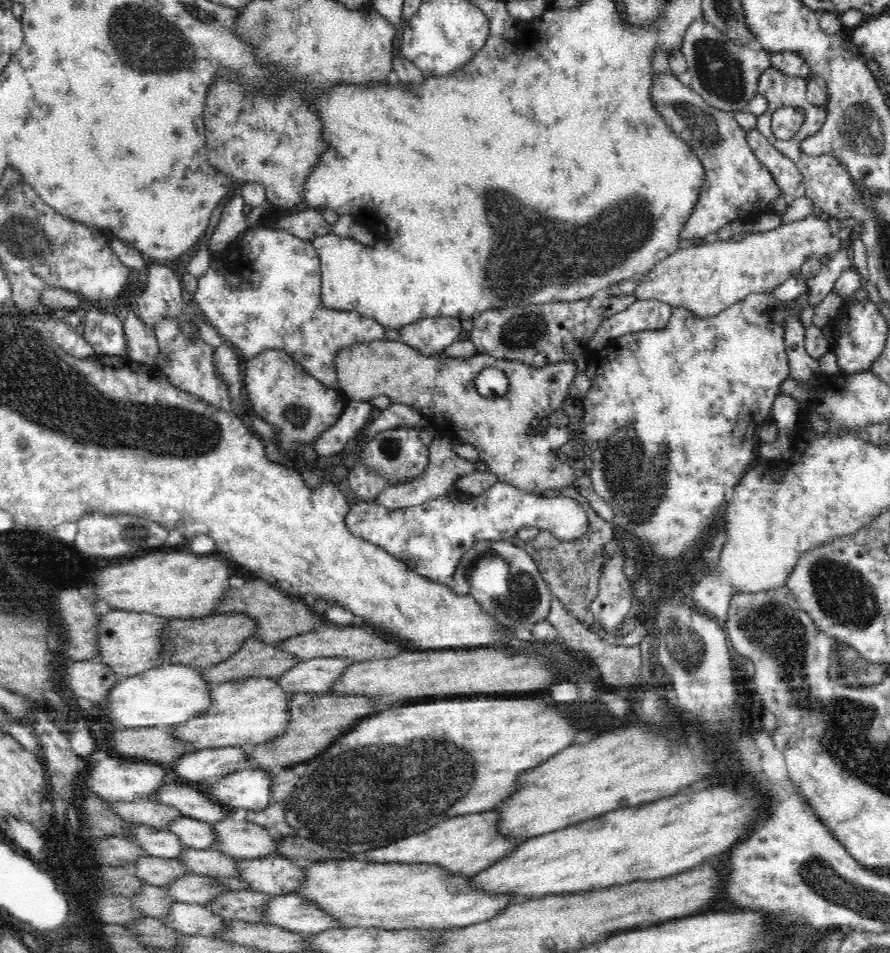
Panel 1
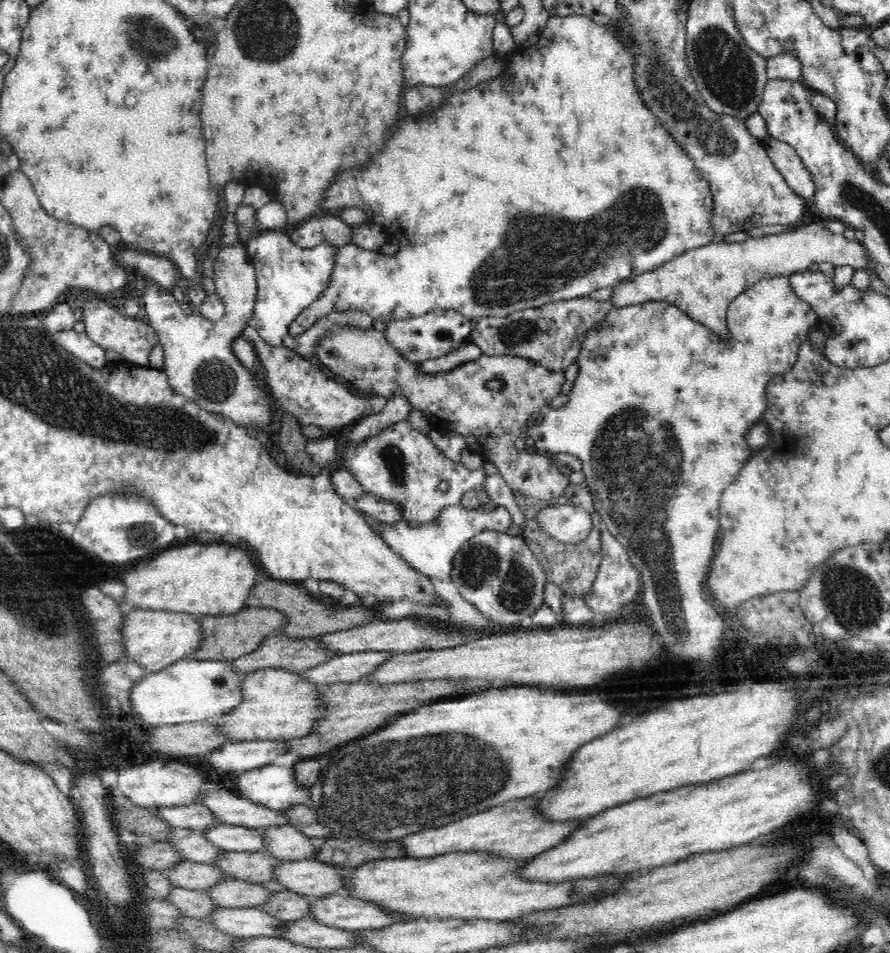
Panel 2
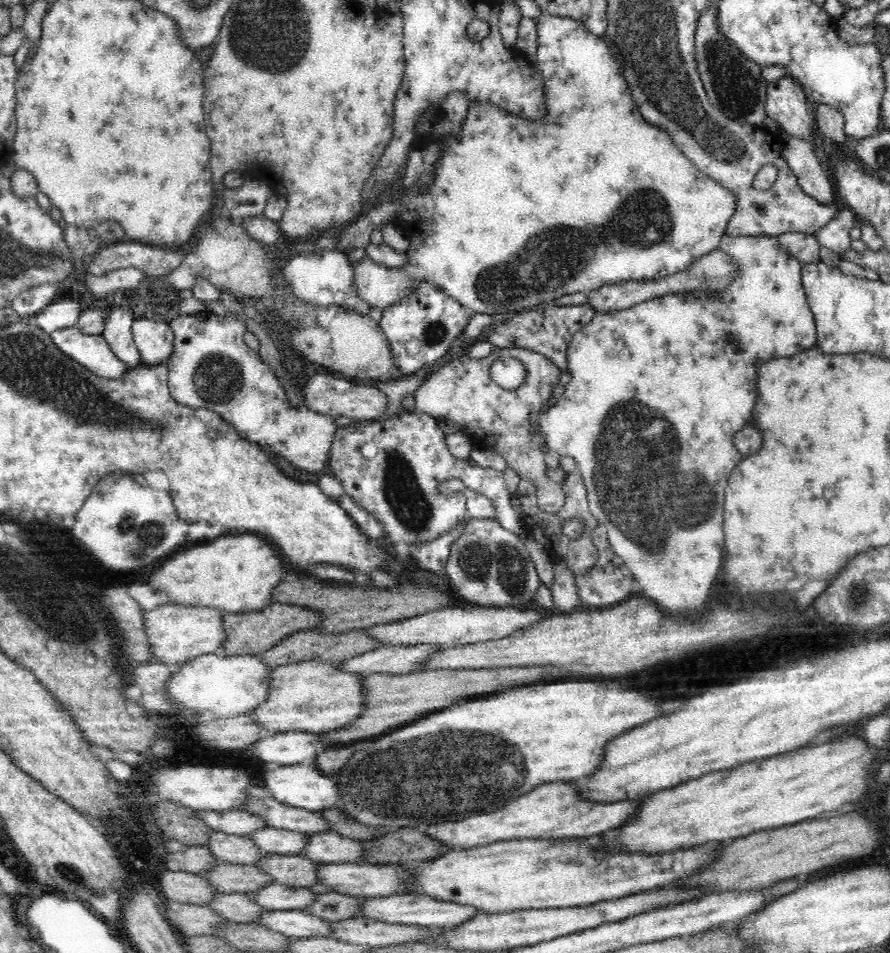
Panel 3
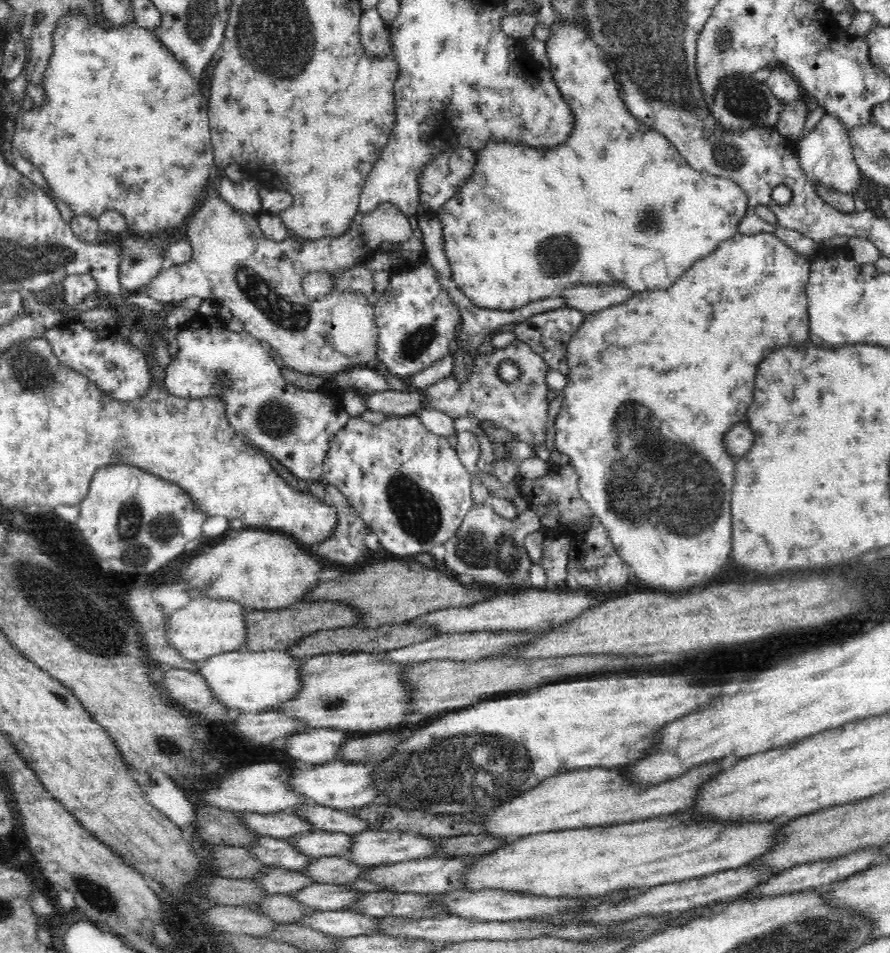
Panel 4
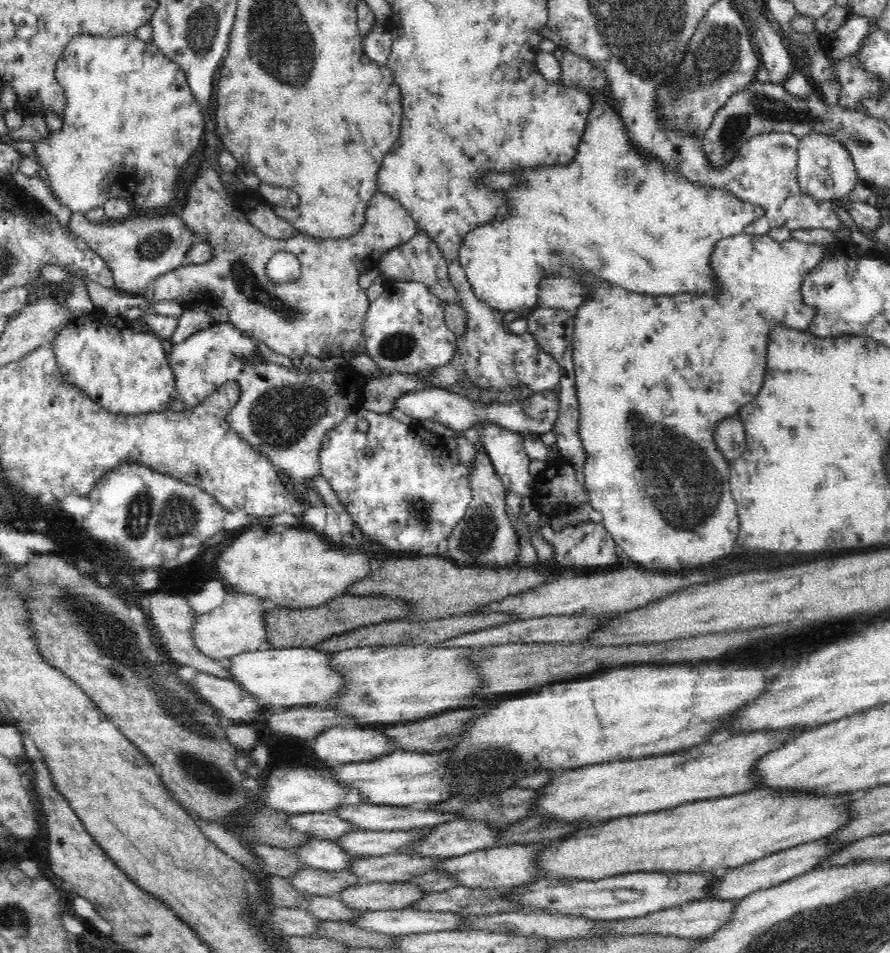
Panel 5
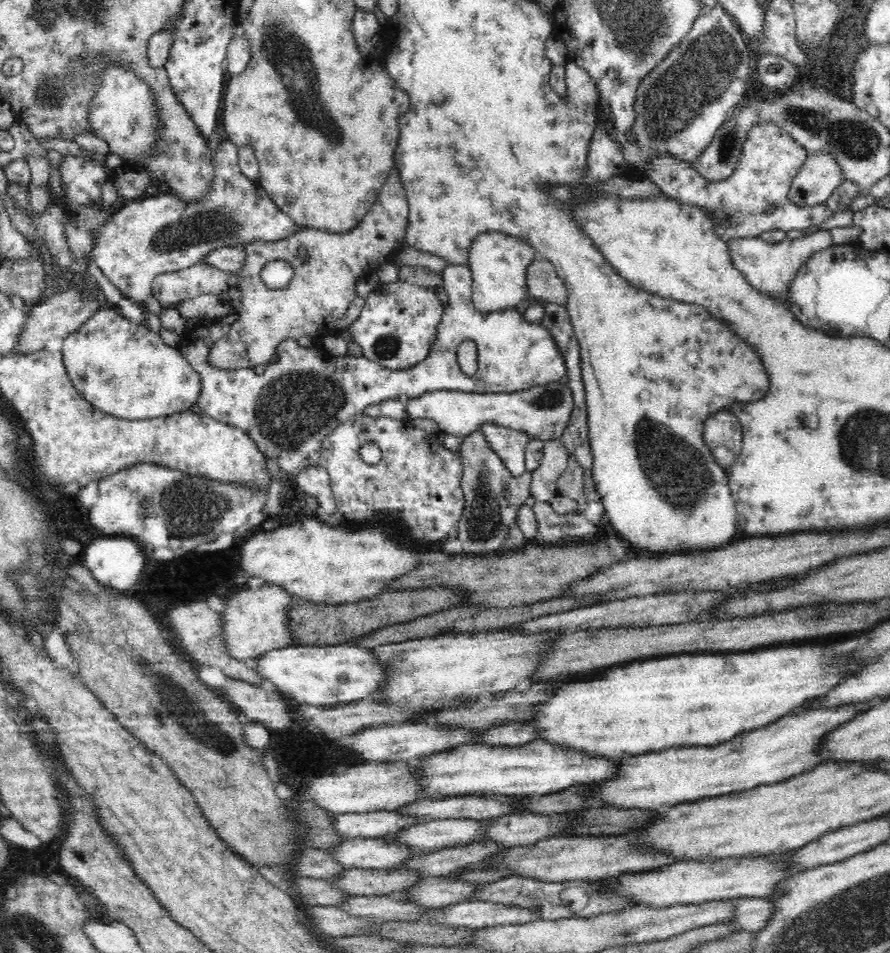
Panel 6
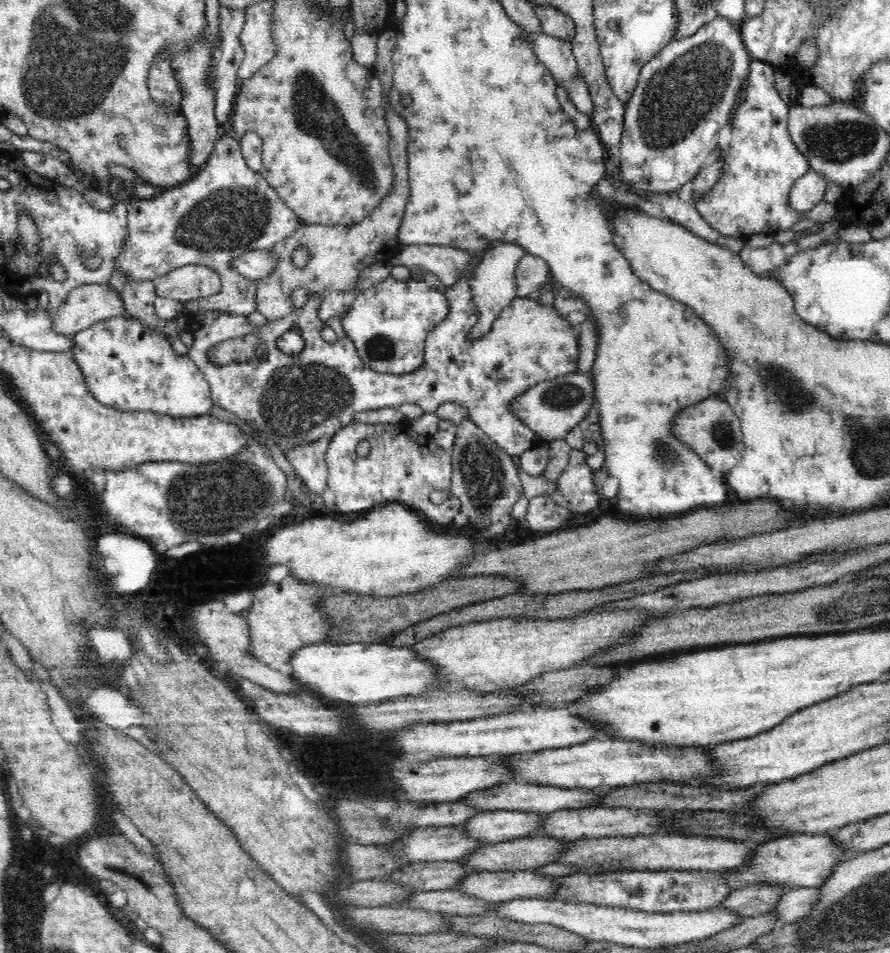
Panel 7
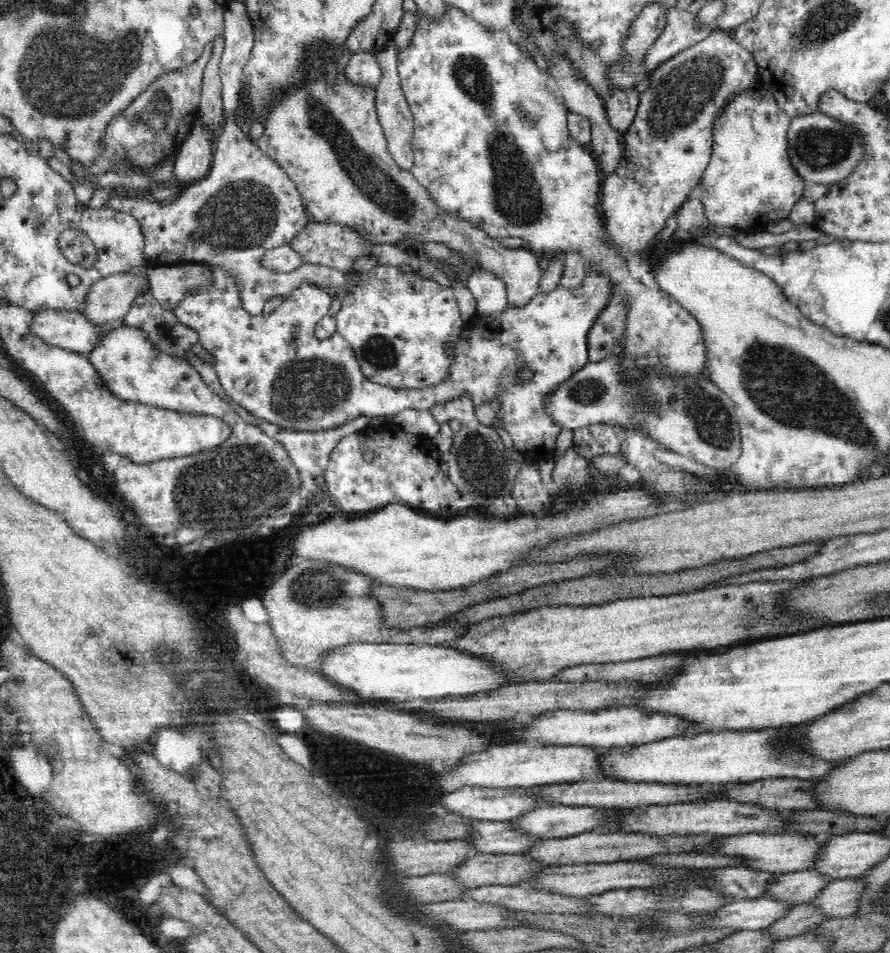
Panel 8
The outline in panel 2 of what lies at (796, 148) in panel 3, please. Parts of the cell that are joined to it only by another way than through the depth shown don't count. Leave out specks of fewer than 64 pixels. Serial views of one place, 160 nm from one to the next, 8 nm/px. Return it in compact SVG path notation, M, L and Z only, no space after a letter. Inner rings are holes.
M770 136L762 141L768 157L774 162L776 170L782 173L788 186L799 197L812 199L815 193L815 184L798 153L789 144Z

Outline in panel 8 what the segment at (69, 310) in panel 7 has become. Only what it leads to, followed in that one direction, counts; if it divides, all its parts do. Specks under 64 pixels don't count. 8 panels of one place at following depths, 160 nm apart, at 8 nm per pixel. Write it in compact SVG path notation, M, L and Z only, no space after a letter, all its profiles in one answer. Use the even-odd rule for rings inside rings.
M122 273L100 278L88 289L79 310L92 324L120 322L128 314L134 299L146 289L150 289L148 276Z

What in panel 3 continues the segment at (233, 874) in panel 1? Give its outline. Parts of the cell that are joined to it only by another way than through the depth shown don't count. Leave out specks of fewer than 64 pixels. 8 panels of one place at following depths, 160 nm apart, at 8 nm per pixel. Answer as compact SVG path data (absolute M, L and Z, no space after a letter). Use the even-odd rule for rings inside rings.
M268 853L255 866L275 883L298 888L318 884L318 868L322 864L300 855Z

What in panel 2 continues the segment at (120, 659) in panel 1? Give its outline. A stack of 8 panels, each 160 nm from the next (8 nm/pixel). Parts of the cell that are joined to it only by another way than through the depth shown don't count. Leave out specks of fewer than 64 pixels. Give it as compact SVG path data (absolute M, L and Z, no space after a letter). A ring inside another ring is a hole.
M133 609L123 620L122 642L126 658L138 663L148 673L155 673L177 660L184 659L204 642L199 615L170 610Z

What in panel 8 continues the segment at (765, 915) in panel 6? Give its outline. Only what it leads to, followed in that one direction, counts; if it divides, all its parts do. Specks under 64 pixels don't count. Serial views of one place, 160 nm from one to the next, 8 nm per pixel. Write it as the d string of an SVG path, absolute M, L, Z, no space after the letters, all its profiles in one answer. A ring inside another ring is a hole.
M862 878L836 879L817 894L811 904L828 919L852 917L858 910L858 900L866 891Z

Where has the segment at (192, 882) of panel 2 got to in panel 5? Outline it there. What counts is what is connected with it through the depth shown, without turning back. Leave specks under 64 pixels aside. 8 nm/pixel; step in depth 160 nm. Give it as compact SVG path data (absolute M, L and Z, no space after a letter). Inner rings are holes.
M307 867L298 870L289 880L300 892L327 897L333 897L343 888L362 884L360 879L348 873L348 870L324 871Z

